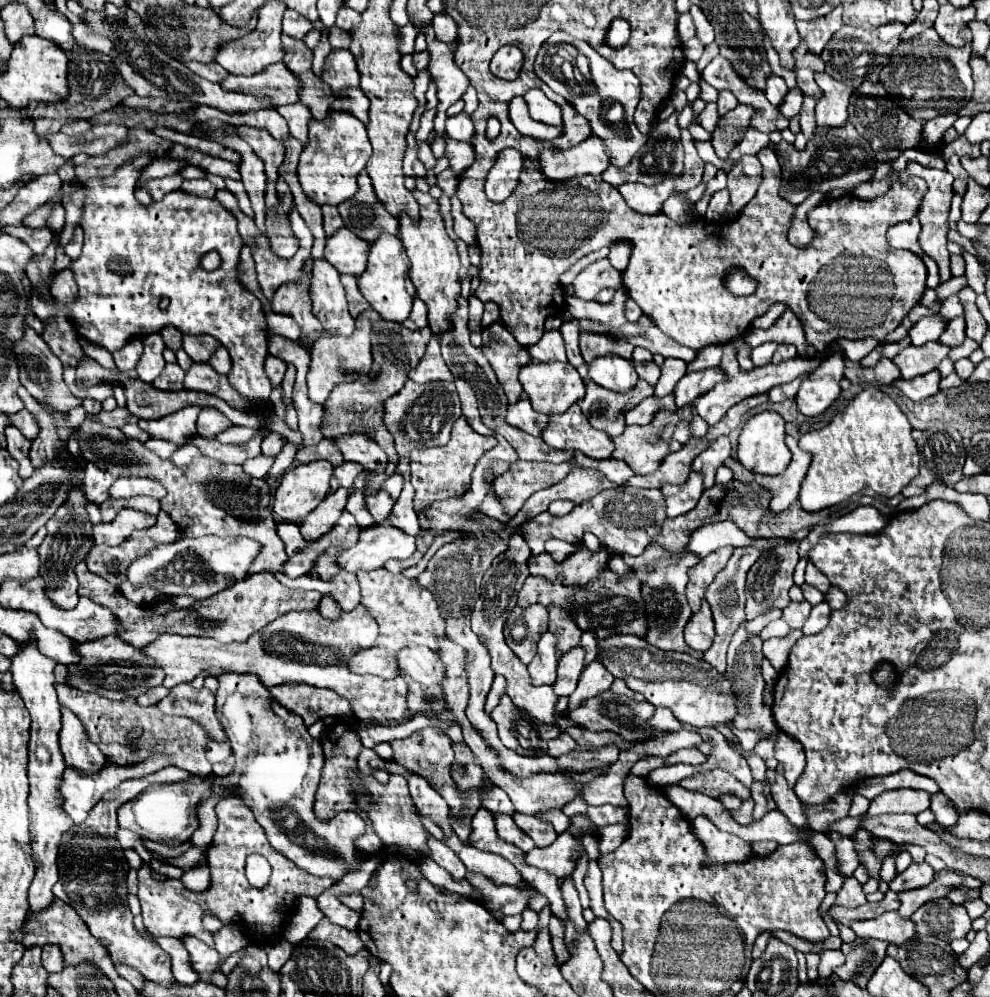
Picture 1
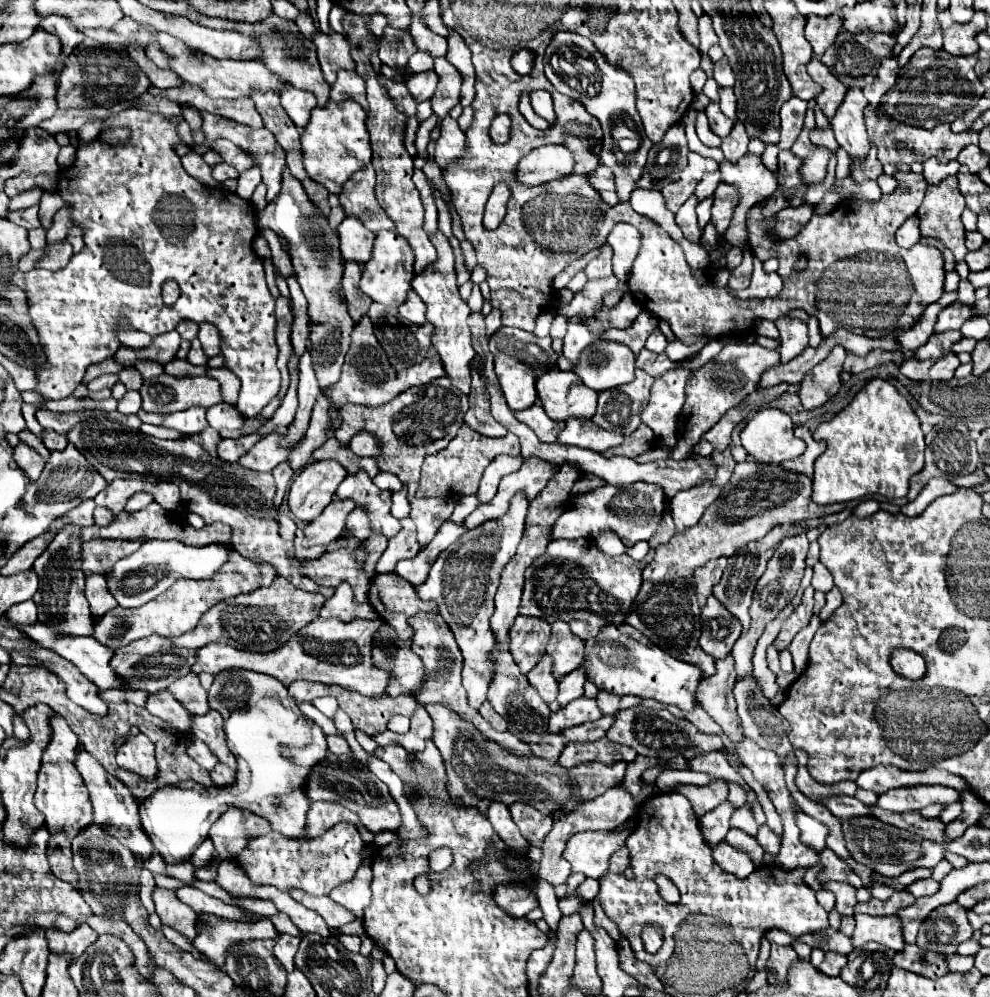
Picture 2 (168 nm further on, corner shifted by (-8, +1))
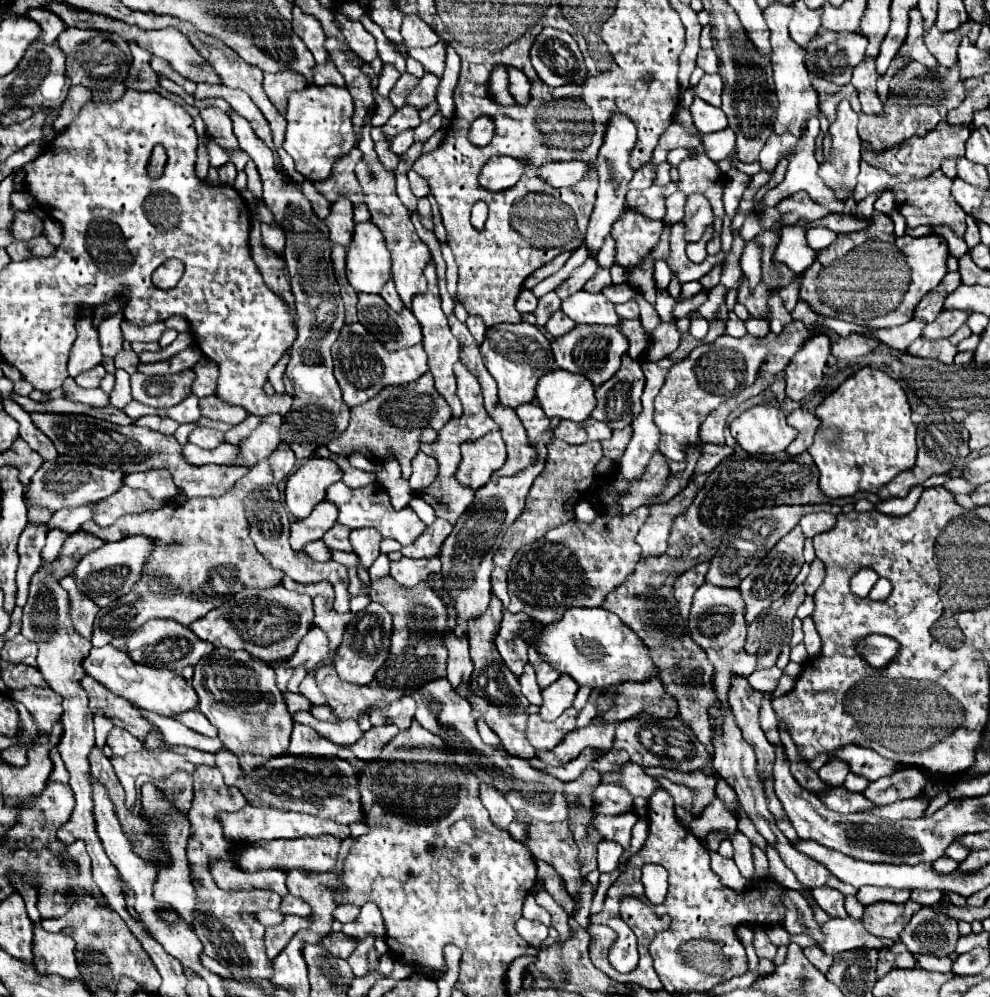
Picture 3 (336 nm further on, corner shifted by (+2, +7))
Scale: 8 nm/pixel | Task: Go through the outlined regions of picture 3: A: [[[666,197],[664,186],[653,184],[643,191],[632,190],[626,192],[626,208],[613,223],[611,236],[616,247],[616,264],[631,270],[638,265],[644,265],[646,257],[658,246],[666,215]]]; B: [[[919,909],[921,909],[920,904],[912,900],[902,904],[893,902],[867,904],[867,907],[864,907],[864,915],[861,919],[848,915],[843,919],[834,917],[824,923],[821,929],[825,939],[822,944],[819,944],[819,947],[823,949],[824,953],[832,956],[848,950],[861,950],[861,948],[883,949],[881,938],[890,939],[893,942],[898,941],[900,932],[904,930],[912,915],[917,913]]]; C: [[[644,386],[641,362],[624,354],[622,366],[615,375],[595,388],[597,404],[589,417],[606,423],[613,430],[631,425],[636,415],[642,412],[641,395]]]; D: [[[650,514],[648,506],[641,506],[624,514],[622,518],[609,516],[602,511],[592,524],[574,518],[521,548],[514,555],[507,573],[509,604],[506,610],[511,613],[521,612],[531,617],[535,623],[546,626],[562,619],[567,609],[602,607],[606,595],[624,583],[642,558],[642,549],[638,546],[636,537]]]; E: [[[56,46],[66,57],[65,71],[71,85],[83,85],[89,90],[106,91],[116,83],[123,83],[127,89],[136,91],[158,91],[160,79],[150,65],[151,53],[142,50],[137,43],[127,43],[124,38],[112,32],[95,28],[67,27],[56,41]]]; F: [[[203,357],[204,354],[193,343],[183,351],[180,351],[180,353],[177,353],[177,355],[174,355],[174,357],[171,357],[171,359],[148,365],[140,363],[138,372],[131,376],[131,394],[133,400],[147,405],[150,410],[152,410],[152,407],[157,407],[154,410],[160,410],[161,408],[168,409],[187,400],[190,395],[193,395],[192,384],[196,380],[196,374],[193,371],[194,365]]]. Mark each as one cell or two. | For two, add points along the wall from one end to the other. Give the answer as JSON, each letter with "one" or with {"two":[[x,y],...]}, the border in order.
{"A":{"two":[[627,205],[630,209],[638,210],[647,217],[662,220]]},"B":{"two":[[862,918],[862,925],[870,933],[880,938]]},"C":"one","D":"one","E":{"two":[[129,43],[132,60],[124,83]]},"F":{"two":[[192,369],[186,368],[173,374],[150,375],[138,372]]}}

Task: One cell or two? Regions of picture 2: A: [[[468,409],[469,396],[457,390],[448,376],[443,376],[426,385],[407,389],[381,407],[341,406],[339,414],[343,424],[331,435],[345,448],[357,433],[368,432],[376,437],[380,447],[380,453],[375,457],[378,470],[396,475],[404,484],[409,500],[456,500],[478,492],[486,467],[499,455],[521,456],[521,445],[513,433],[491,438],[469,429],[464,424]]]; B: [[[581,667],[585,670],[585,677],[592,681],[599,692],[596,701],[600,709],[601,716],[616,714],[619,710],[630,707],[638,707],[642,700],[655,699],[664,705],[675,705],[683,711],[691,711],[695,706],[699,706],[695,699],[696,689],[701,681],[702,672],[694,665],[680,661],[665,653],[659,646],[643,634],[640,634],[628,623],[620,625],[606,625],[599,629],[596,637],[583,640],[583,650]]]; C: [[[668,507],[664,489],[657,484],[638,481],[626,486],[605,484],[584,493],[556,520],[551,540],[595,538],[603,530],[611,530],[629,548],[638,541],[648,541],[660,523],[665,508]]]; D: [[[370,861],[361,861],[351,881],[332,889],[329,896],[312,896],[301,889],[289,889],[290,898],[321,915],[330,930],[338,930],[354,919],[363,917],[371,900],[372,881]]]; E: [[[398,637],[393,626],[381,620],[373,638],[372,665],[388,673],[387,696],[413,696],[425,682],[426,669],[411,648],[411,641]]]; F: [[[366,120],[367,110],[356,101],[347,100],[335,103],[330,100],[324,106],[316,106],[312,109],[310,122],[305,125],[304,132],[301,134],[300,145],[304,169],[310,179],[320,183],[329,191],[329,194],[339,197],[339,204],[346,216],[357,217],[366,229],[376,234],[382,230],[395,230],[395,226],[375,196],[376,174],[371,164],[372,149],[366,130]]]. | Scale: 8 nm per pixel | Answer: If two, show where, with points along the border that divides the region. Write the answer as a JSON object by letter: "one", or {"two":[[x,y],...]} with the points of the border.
{"A":{"two":[[463,423],[443,449],[428,454],[423,459],[415,497]]},"B":{"two":[[599,690],[607,690],[618,694],[634,694],[644,699]]},"C":"one","D":{"two":[[329,896],[337,904],[348,908],[357,917]]},"E":"one","F":{"two":[[370,164],[368,163],[363,168],[357,169],[343,183],[338,195]]}}

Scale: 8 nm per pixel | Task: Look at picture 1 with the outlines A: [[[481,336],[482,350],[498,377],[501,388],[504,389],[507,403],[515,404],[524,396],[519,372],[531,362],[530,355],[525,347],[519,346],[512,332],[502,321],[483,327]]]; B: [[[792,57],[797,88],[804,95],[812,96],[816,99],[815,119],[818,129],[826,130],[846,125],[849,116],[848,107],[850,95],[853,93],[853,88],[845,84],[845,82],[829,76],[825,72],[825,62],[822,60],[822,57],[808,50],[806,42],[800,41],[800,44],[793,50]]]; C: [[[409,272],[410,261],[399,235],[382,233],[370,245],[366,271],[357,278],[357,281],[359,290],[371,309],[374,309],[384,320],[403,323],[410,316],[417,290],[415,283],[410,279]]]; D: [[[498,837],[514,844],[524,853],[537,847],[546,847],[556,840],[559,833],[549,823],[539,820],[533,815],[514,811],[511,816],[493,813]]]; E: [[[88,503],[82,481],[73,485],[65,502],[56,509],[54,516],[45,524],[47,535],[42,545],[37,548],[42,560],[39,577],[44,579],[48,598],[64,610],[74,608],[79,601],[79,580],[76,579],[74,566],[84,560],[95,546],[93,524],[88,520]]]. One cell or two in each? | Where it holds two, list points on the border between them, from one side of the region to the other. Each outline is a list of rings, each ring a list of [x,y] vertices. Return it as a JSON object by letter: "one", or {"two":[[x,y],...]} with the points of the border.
{"A":"one","B":{"two":[[824,71],[817,71],[813,77],[815,84],[820,90],[816,99]]},"C":"one","D":{"two":[[512,817],[512,822],[536,845]]},"E":"one"}

